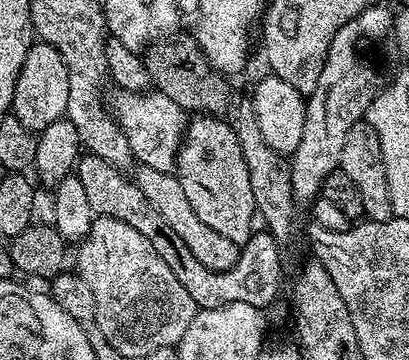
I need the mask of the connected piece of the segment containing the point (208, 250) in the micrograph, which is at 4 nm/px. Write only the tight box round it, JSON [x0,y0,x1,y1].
[133,164,240,268]

